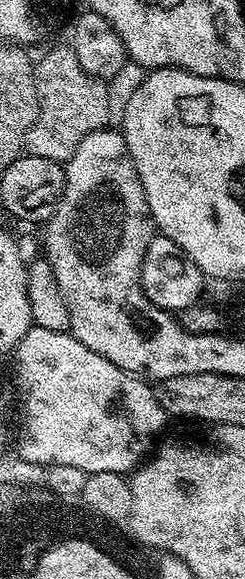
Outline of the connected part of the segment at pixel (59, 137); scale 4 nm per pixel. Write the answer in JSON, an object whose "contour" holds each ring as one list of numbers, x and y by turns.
{"contour":[[69,45,51,47,40,59,34,60,35,88,39,102,39,115,29,134,23,139,24,152,33,157,66,164,77,153,77,145,89,133,102,131,111,123,109,93,104,80,93,77,81,69,77,53]]}

